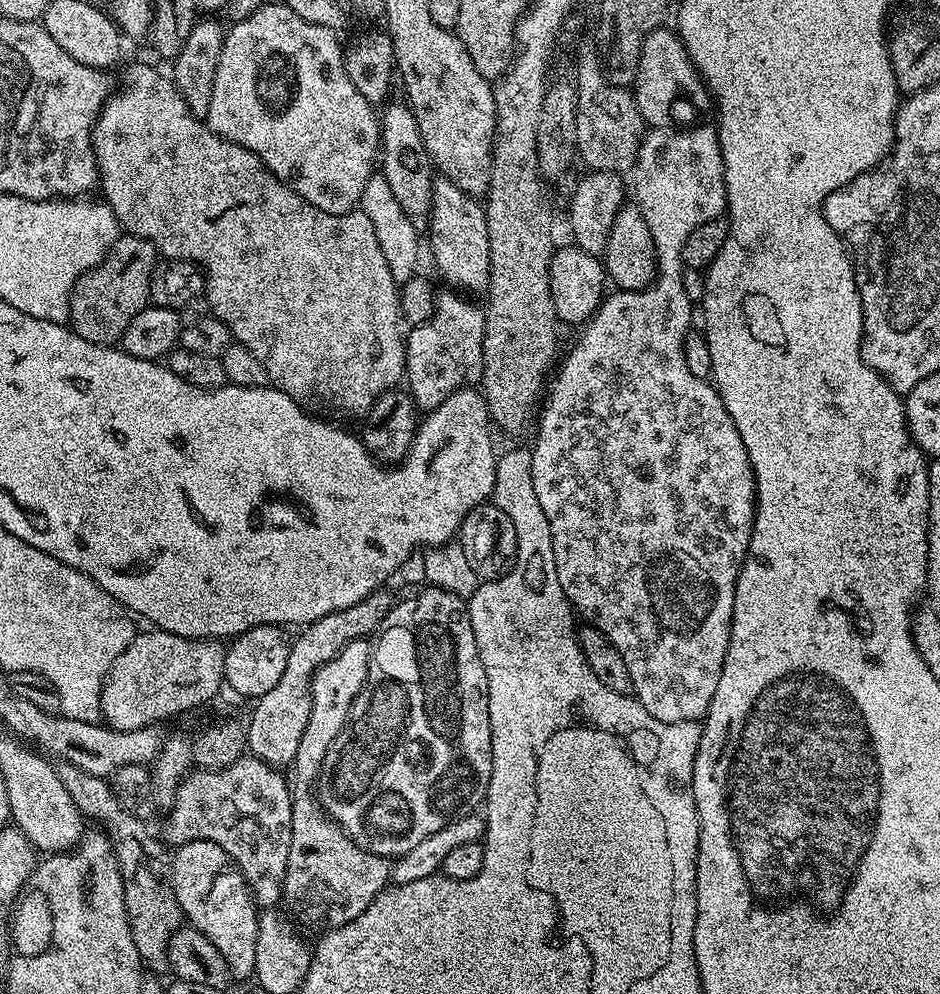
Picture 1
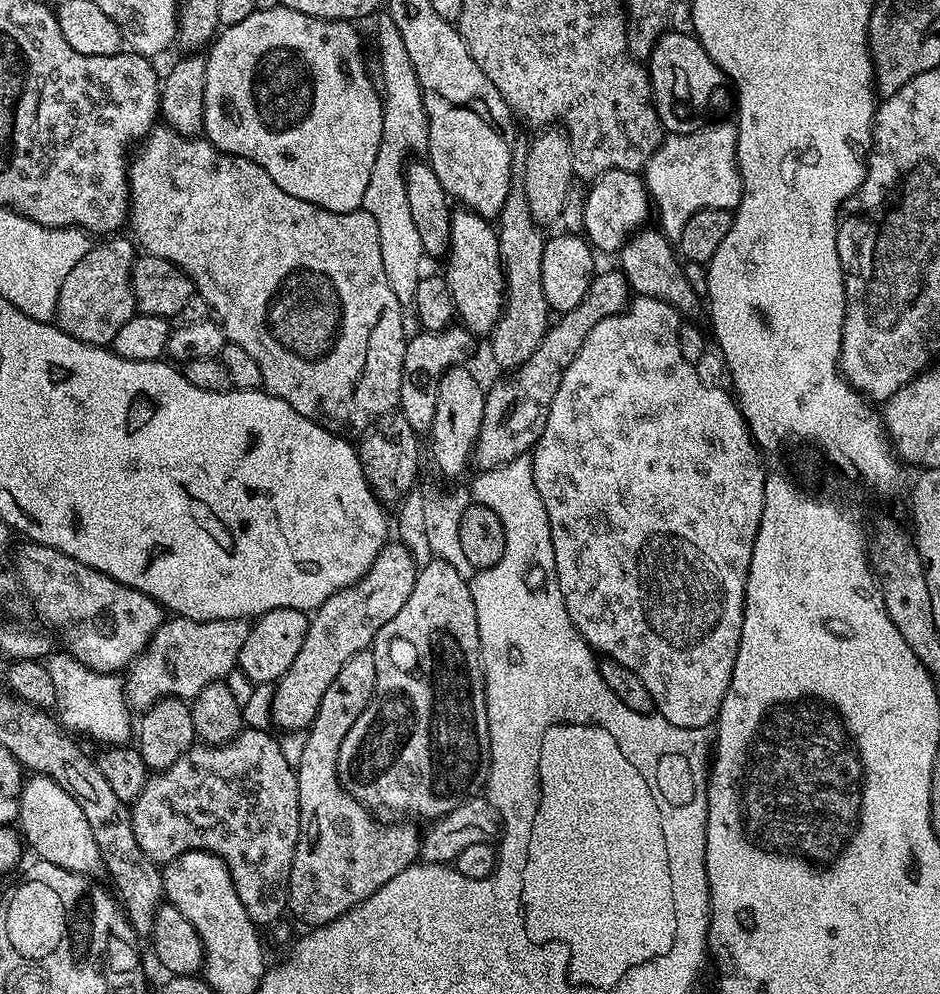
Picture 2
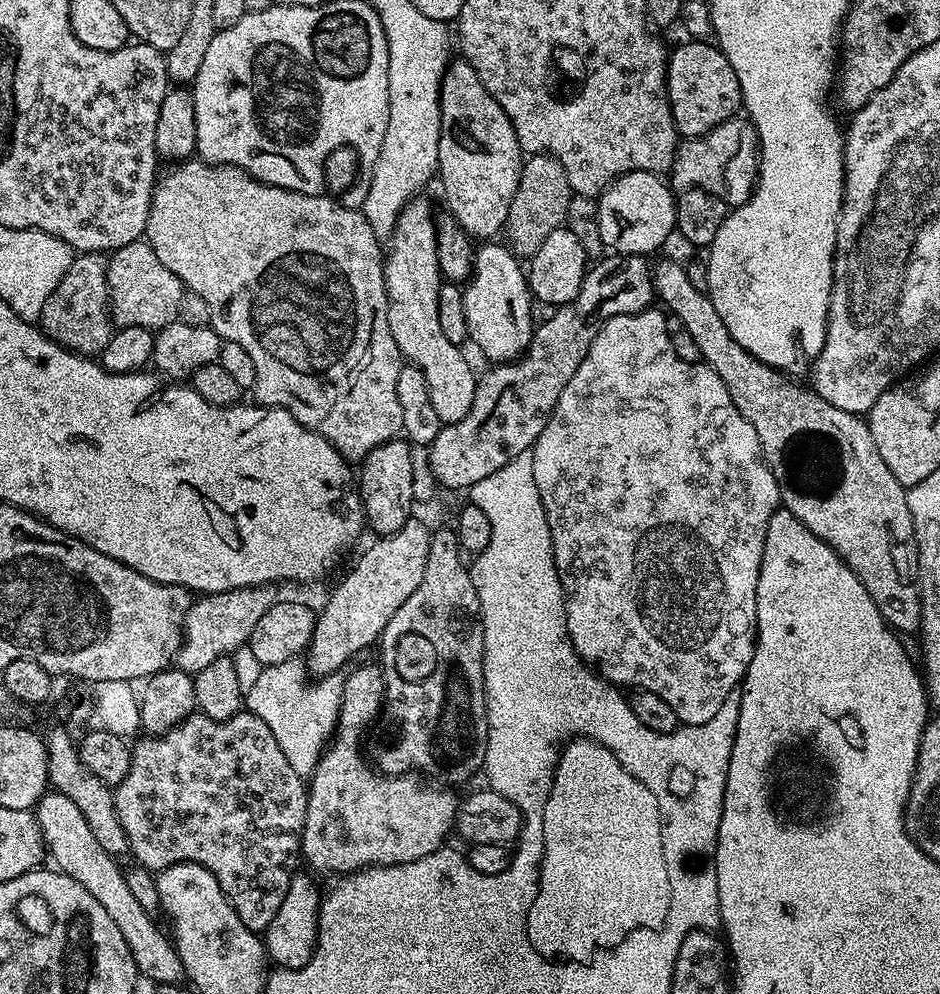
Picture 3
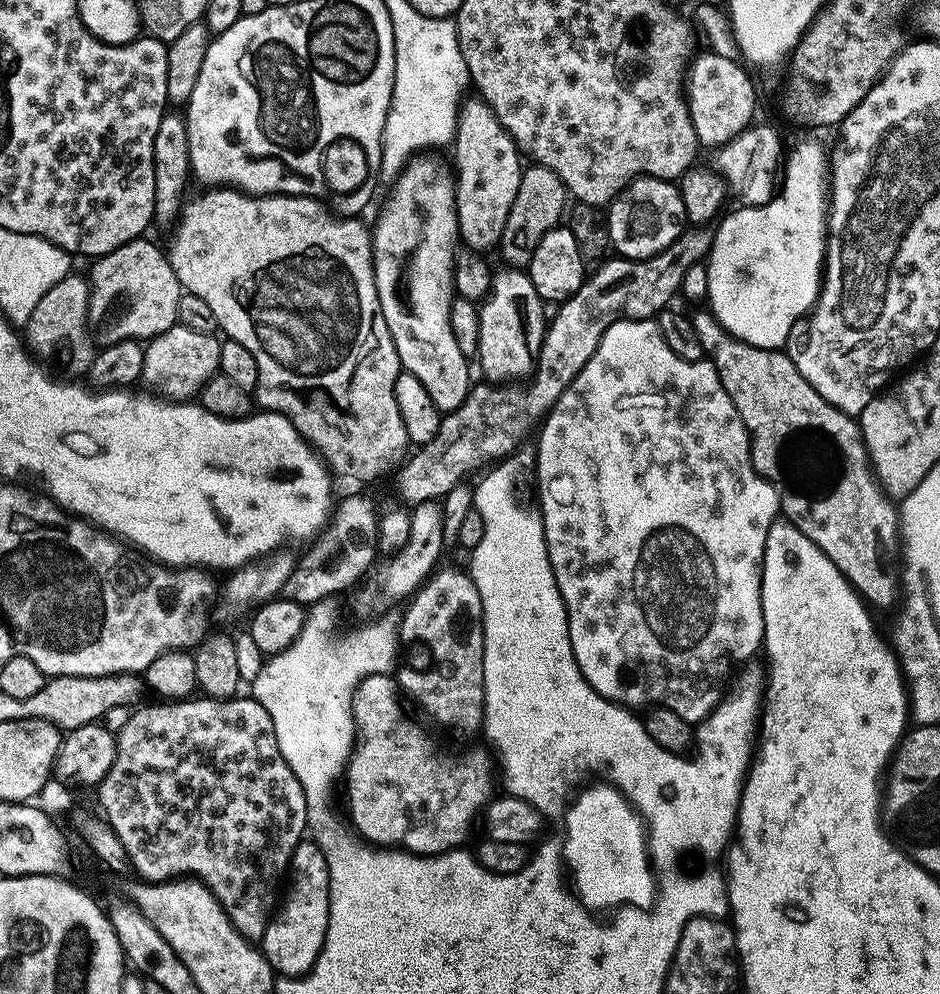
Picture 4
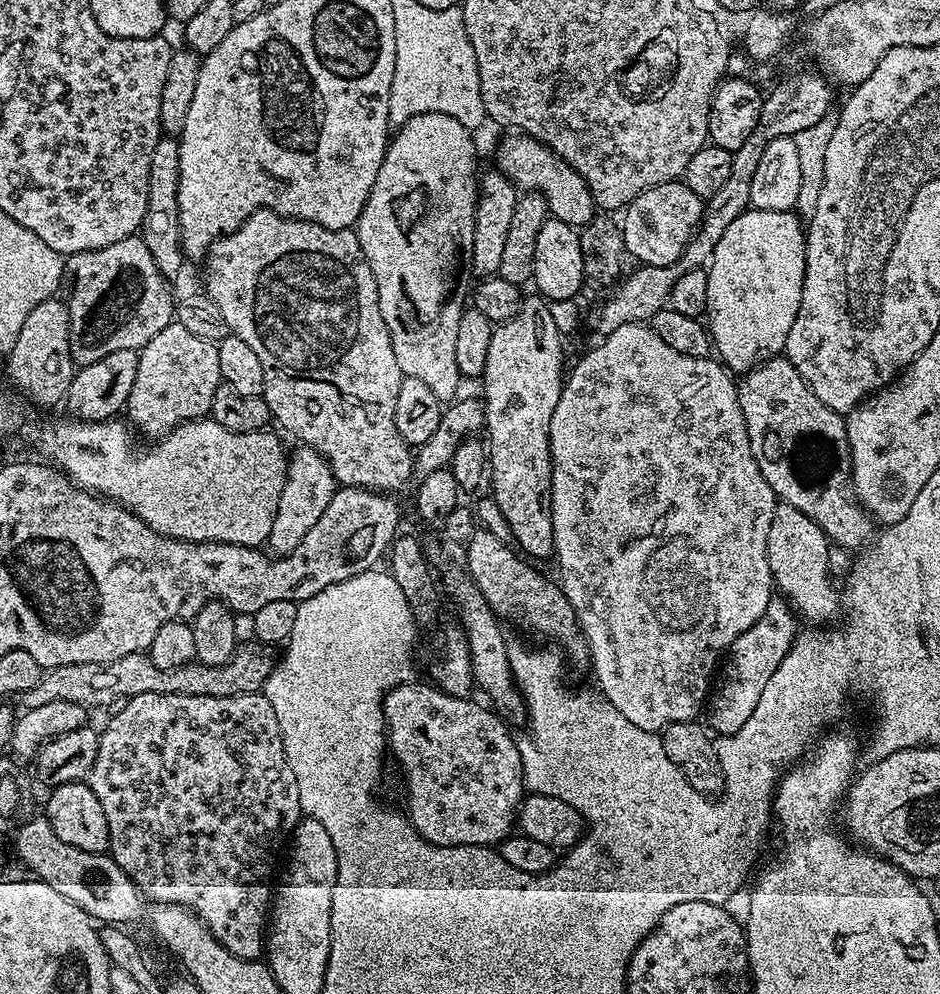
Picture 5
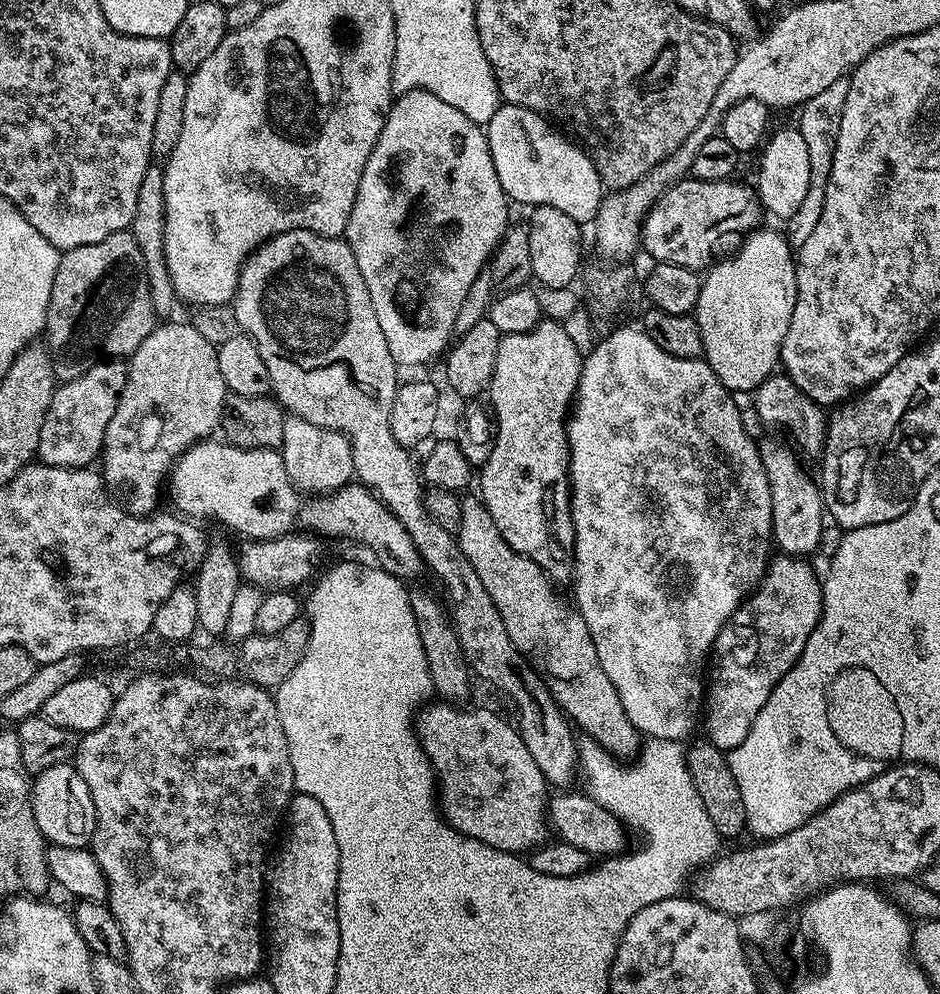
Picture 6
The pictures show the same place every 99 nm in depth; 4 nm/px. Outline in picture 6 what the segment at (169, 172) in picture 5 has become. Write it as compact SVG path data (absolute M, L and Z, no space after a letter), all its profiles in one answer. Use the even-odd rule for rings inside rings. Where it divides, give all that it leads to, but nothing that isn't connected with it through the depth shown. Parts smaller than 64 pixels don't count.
M159 163L149 164L142 187L138 190L138 206L134 206L134 218L130 229L134 242L138 242L138 251L142 253L142 262L146 278L150 282L150 302L154 306L157 321L172 322L182 309L182 301L176 295L174 282L170 282L170 270L166 270L166 242L164 241L164 219L166 218L166 198L164 197L164 169Z

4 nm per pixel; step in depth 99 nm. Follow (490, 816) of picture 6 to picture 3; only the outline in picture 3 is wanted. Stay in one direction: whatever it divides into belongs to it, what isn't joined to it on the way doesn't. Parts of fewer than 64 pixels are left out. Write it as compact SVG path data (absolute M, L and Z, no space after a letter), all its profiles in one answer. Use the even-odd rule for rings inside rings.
M375 663L372 664L364 664L354 669L348 677L343 677L335 733L320 753L320 761L306 784L308 805L300 847L303 863L308 863L307 867L313 873L351 874L373 866L385 868L391 864L414 862L418 858L426 858L431 852L441 851L445 847L444 839L453 835L456 826L458 796L452 793L455 791L445 790L416 774L385 776L373 770L362 755L360 732L371 726L372 719L375 716L377 719L384 707L384 674Z

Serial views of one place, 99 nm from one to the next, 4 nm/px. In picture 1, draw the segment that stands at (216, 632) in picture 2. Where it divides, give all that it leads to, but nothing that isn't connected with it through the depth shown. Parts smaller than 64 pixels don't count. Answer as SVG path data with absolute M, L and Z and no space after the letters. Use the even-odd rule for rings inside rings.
M159 630L141 631L114 658L114 666L110 666L108 677L104 679L104 685L100 691L100 715L103 723L108 727L121 732L122 730L138 730L147 724L159 725L160 720L168 720L171 716L180 716L191 708L200 708L207 700L212 700L219 694L220 688L225 687L224 663L226 654L225 645L219 640L195 640L179 636L173 632Z

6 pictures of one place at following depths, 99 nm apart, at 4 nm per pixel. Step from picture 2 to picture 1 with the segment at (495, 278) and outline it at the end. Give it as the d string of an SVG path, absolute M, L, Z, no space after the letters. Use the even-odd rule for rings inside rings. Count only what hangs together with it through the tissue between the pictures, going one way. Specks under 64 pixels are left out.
M443 178L437 179L432 186L432 217L428 220L427 231L432 232L432 260L436 264L440 264L440 276L444 280L449 280L451 287L456 290L468 290L464 288L480 288L487 289L488 286L488 231L486 230L486 214L479 199L473 198L470 194L466 194L462 190L458 190L458 186L454 186L454 182Z

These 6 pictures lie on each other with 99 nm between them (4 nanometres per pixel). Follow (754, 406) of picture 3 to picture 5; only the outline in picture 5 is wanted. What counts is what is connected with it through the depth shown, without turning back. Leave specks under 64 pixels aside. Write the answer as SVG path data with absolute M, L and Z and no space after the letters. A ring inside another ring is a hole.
M780 354L743 373L739 377L736 393L738 406L742 406L742 418L746 418L746 434L750 438L754 462L758 462L762 478L770 482L770 490L774 490L777 501L802 510L802 514L813 520L833 545L863 549L873 539L874 521L860 507L852 491L852 459L848 453L845 417L819 400L802 374L798 374L792 363Z

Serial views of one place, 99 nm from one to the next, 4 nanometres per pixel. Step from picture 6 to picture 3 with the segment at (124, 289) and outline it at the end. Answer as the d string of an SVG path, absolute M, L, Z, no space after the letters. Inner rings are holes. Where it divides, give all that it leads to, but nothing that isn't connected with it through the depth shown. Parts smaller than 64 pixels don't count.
M143 239L130 246L117 248L108 256L108 302L112 323L117 329L142 326L159 330L173 323L178 314L178 302L185 294L184 283L158 259L158 254Z

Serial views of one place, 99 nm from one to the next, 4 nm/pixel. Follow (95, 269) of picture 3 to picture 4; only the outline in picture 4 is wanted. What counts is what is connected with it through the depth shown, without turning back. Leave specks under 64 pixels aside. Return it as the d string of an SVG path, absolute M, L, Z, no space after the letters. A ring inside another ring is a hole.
M69 274L66 278L62 278L62 282L50 286L50 290L46 290L46 294L42 294L38 306L34 306L34 314L30 314L26 325L27 347L41 361L48 360L60 352L60 360L64 363L65 370L72 375L69 377L72 378L83 377L97 353L87 328L88 293L90 291L88 281L83 275L76 275Z

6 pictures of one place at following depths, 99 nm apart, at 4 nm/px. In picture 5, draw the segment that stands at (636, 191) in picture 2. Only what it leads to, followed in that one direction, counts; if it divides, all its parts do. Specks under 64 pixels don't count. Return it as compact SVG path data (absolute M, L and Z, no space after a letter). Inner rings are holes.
M683 179L662 182L658 186L650 186L638 194L623 209L622 231L626 250L630 250L633 261L641 265L670 266L679 261L680 255L692 240L704 219L705 201L690 186L686 186Z

